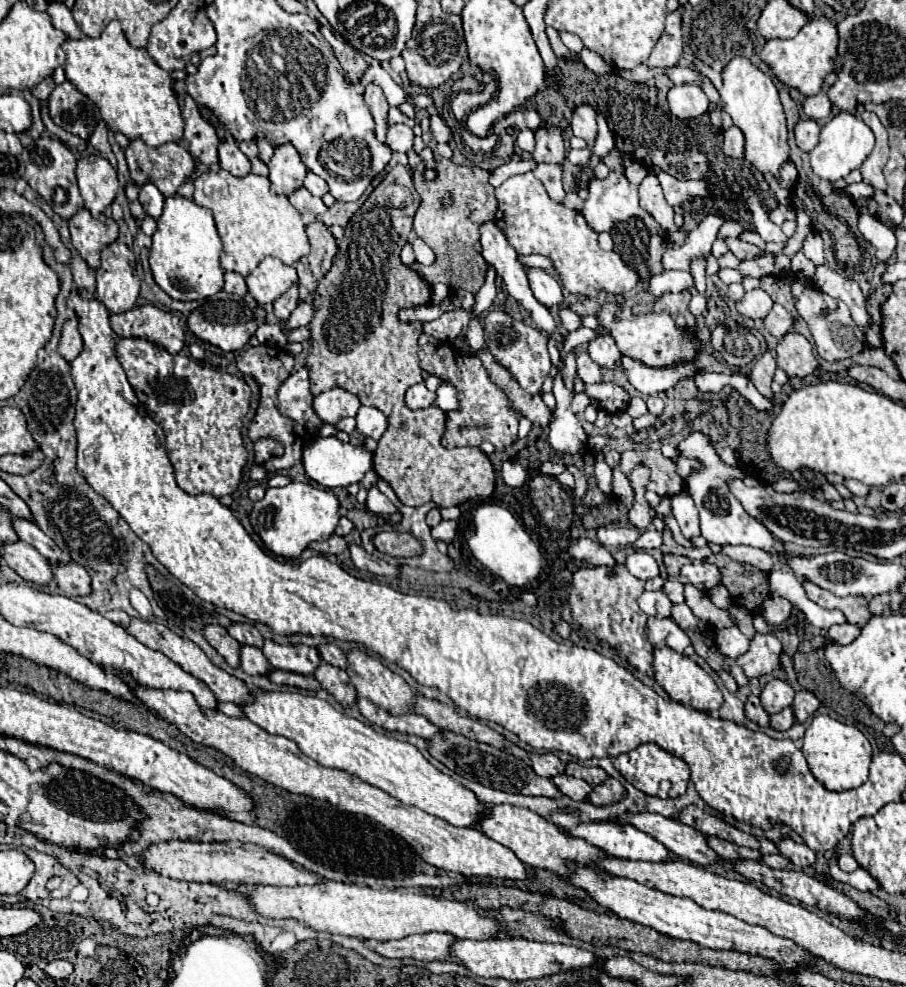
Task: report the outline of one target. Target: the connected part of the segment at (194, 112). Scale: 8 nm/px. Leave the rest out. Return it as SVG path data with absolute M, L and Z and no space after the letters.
M179 95L179 107L185 123L183 141L189 145L189 153L207 167L219 167L217 159L219 137L215 129L199 115L197 103L189 95Z

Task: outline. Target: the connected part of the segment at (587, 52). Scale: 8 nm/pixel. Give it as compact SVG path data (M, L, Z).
M583 49L581 53L579 53L579 57L581 57L581 61L583 61L583 65L587 67L587 69L591 69L593 73L597 73L597 75L603 75L603 73L613 73L613 67L611 65L607 65L595 51L591 51L591 49Z

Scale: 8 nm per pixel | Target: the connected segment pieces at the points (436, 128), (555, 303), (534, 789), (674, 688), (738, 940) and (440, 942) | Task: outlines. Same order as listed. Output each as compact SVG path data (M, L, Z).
M439 115L431 117L431 135L437 143L447 143L451 139L451 129Z
M527 269L527 277L529 277L529 285L531 285L535 299L541 305L545 305L547 309L563 307L561 285L557 283L557 279L553 275L545 273L543 269Z
M441 731L439 735L435 735L433 739L427 741L429 753L441 761L445 767L449 767L453 773L469 779L469 781L477 781L485 787L493 787L499 791L507 791L507 793L521 793L521 795L541 795L541 797L551 797L551 799L559 799L561 793L559 789L553 785L551 779L543 779L539 777L525 761L513 757L511 753L507 753L505 749L497 749L485 743L477 743L471 741L463 735L451 733L451 731Z
M669 647L655 649L655 655L653 655L653 677L663 687L663 691L677 703L683 703L687 707L693 707L693 709L705 711L705 713L709 713L713 709L719 709L723 705L723 695L717 689L715 681L695 661L691 661L689 657L685 657L681 653L675 653Z
M571 865L571 871L573 873L571 873L571 877L567 877L567 881L575 887L585 889L601 907L611 909L621 919L641 923L645 927L651 927L651 929L667 935L667 937L687 939L687 941L693 941L693 943L697 943L701 947L709 947L709 949L733 949L733 951L741 951L747 955L761 955L765 959L777 961L783 967L789 963L807 965L811 959L811 955L805 949L801 949L799 945L795 945L793 941L789 941L785 937L777 937L763 927L747 925L745 921L735 919L727 913L703 909L691 899L673 897L663 891L649 889L637 881L623 879L623 877L609 877L605 873L597 873L593 869L585 869L585 867Z
M421 933L397 941L383 941L375 951L389 959L419 959L419 961L447 961L451 959L449 947L457 941L449 933Z

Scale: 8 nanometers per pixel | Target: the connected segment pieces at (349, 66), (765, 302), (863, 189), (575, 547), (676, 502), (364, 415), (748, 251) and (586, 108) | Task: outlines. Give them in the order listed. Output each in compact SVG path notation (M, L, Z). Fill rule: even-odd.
M320 25L319 31L323 33L323 37L325 37L325 39L329 41L329 45L333 47L335 57L339 59L339 63L341 63L341 67L343 67L345 79L347 79L349 83L357 83L357 81L363 77L365 69L367 69L367 63L365 63L363 55L361 55L359 51L355 51L341 35L333 33L331 29L325 29L325 26Z
M753 289L735 303L737 313L749 319L763 319L771 311L771 307L773 307L773 301L763 289Z
M851 183L851 185L845 187L845 193L847 193L853 201L857 201L857 197L867 197L867 195L871 195L873 191L871 191L871 187L865 185L865 183Z
M573 539L571 545L567 547L567 553L573 559L587 561L589 565L595 565L595 567L615 569L615 565L617 565L613 555L605 547L597 541L591 541L591 539Z
M673 495L671 505L673 505L673 517L677 519L683 535L687 539L701 535L701 531L699 531L699 515L697 515L697 507L695 507L693 499Z
M361 407L359 413L355 415L355 421L357 421L357 431L363 437L379 439L385 433L385 429L387 429L385 415L379 409L375 409L375 407Z
M725 239L725 243L729 245L731 253L733 253L739 261L765 255L765 251L763 251L763 249L755 247L755 245L749 245L749 243L743 243L743 241L739 241L739 239Z
M579 105L571 119L571 129L575 137L583 137L583 133L591 133L591 137L597 135L597 123L595 123L595 109L591 105Z

